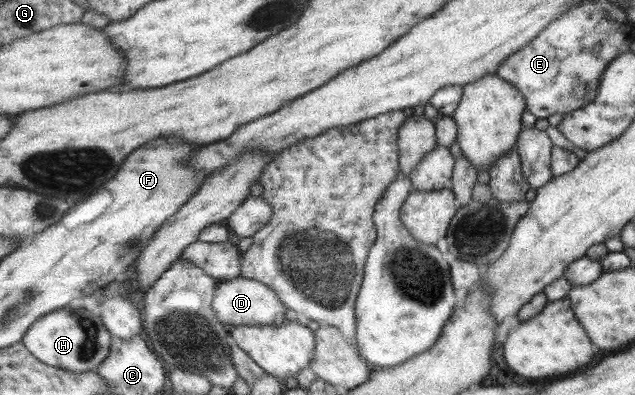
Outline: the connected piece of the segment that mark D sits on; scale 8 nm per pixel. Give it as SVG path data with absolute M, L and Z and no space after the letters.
M239 277L232 281L223 280L218 287L214 300L214 309L218 318L235 328L242 325L282 325L286 318L286 304L281 300L277 290L258 279Z

